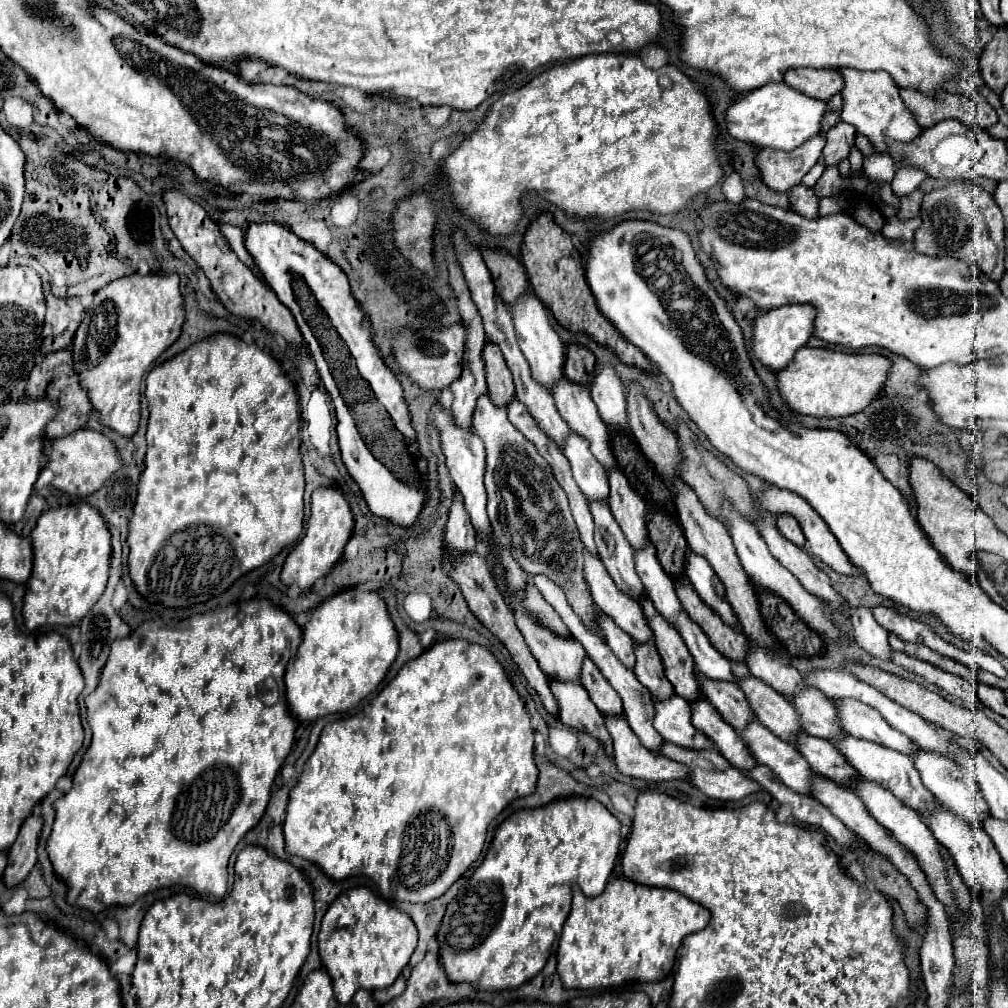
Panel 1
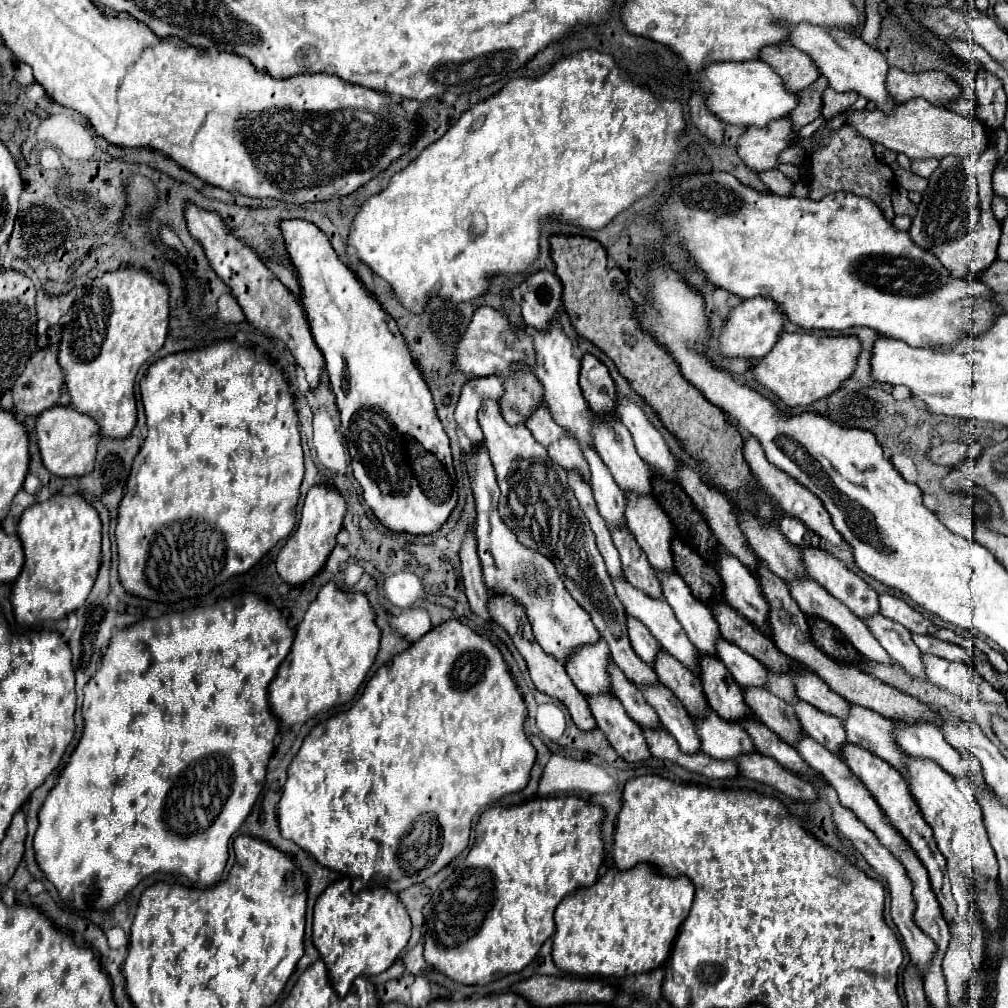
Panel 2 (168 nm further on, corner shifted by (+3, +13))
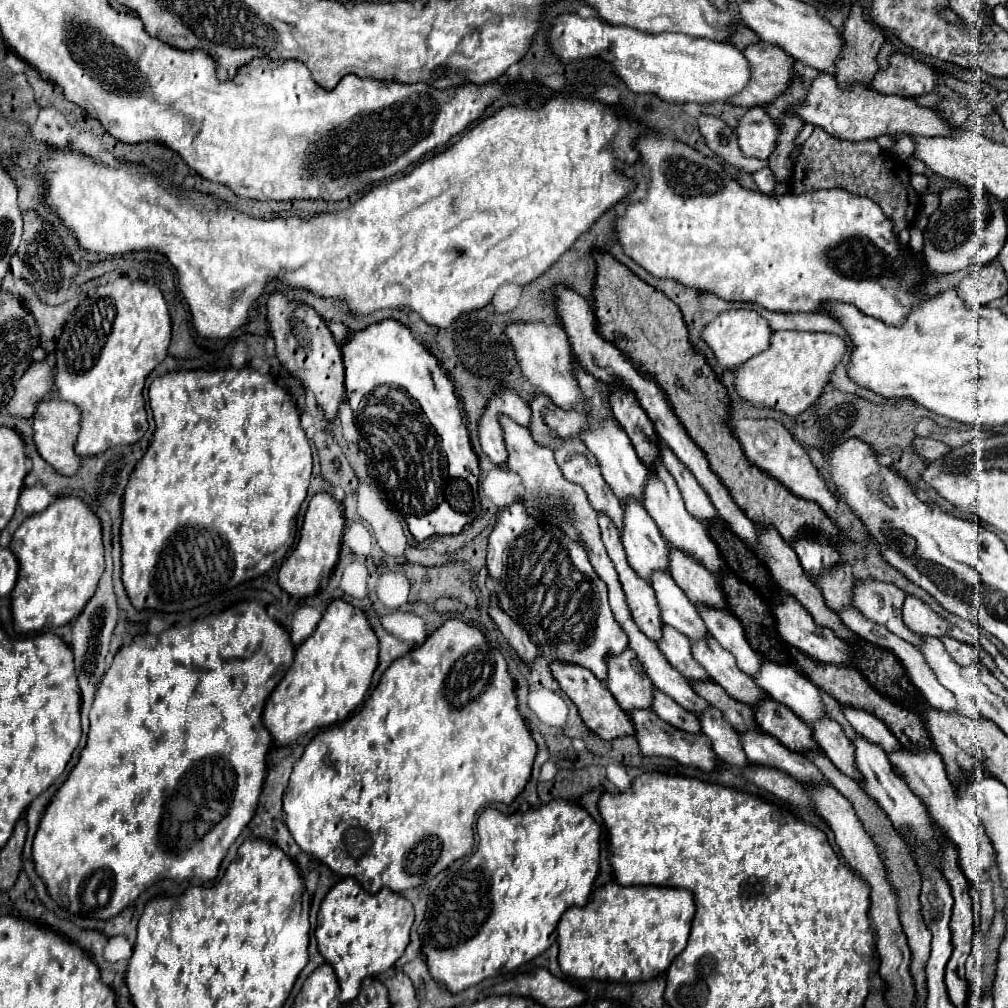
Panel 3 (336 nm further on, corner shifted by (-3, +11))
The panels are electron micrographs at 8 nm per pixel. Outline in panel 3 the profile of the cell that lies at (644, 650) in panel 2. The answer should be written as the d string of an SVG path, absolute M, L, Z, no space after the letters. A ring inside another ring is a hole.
M664 624L662 638L656 644L658 650L662 650L662 656L670 662L670 666L674 666L678 672L684 672L690 680L708 678L708 674L702 668L698 668L698 664L690 654L690 640L678 630Z

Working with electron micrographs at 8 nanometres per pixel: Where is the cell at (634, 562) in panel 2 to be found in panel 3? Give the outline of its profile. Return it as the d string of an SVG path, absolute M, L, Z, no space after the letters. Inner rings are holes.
M654 572L650 576L650 584L656 592L656 602L662 614L662 622L686 634L688 638L704 638L706 626L700 620L694 604L686 598L686 594L674 584L668 572Z

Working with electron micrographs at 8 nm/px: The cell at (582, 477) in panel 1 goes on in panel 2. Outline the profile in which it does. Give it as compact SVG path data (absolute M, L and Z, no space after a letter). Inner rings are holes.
M582 448L588 464L590 464L590 472L592 472L592 492L600 510L600 516L606 520L608 528L624 528L626 526L626 514L624 514L624 506L626 506L626 496L620 490L620 486L616 484L616 480L612 478L610 470L606 468L606 464L600 460L600 456L596 456L594 450Z

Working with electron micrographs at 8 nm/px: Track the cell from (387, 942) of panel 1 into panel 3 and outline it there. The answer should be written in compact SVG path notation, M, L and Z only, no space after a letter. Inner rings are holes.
M344 878L326 894L314 934L320 954L336 972L342 1002L356 998L358 986L366 976L378 976L394 966L410 942L412 922L412 904L404 896L386 888L378 894L368 894L358 882L354 882L354 878Z

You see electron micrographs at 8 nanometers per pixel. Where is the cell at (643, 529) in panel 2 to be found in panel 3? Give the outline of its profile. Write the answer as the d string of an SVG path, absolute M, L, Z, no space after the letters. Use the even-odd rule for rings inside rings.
M668 546L668 572L670 576L674 576L674 582L684 590L690 602L726 608L718 578L690 554Z

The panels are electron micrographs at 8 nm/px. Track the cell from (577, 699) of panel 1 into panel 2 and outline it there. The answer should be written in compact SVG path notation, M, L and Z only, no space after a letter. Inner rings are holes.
M588 696L588 702L590 702L590 708L592 708L592 714L596 716L596 722L598 722L598 728L608 736L612 748L628 762L638 762L638 760L644 760L644 758L650 758L650 748L648 748L648 742L642 734L642 726L632 720L628 716L628 712L624 710L624 706L620 704L620 700L616 700L616 696Z

